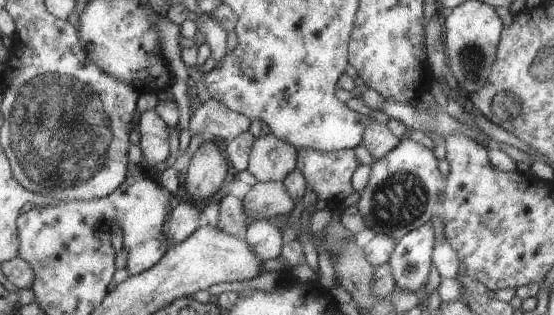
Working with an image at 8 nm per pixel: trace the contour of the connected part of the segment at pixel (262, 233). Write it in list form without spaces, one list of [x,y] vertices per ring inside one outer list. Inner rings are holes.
[[[258,219],[246,227],[243,240],[260,261],[277,258],[281,254],[281,232],[270,220]]]

